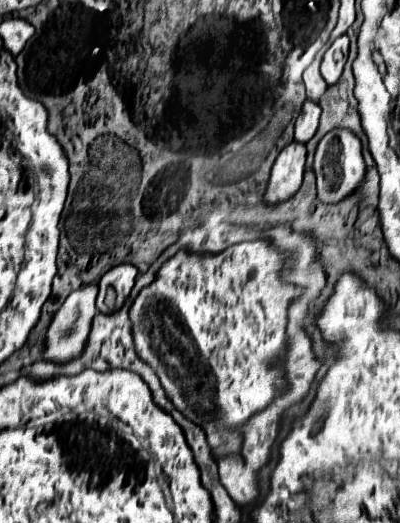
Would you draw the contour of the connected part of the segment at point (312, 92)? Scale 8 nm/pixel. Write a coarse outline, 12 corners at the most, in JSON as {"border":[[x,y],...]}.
{"border":[[323,47],[305,69],[303,81],[309,101],[319,103],[327,85],[319,73]]}

